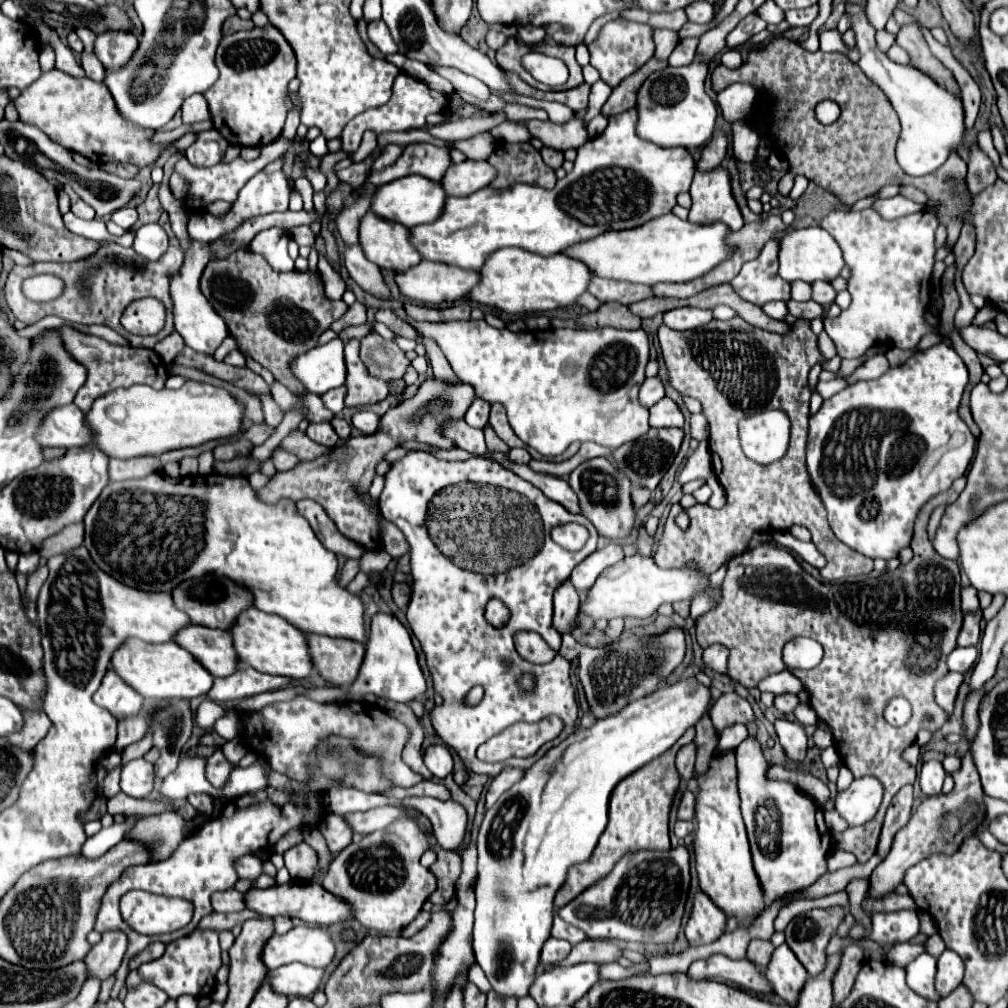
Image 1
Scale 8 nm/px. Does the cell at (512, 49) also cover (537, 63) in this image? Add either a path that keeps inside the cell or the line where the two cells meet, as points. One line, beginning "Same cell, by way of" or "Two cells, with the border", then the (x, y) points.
Two cells, with the border (530, 51), (521, 58), (521, 64), (537, 80), (539, 85)

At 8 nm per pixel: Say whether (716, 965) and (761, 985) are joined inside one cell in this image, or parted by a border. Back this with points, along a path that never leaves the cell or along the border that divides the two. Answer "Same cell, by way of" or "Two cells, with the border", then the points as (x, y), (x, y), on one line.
Same cell, by way of (756, 977)

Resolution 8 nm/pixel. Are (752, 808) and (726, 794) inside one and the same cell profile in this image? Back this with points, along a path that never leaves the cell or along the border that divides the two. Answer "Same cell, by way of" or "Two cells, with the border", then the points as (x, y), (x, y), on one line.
Two cells, with the border (736, 749), (740, 809), (746, 826), (746, 833), (750, 844), (753, 866), (757, 878), (759, 879), (759, 884), (761, 885), (761, 888)

